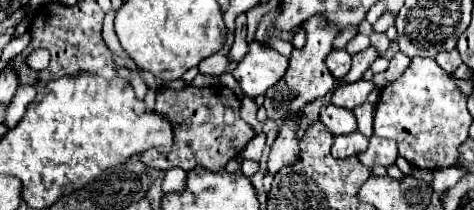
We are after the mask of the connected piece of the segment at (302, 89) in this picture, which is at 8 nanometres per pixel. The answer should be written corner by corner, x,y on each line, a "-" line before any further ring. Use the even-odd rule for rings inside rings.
318,16
310,18
304,24
304,30
308,32
308,44
304,48
292,52
290,66
288,66
284,78
266,92
266,100
264,100
264,108
268,112
266,120
280,120
280,122
284,122
292,112
300,112
306,104
326,96
336,86
336,78
328,72
328,68
324,64
324,58
332,50
332,40
336,38
338,30
328,26
326,20
322,20

